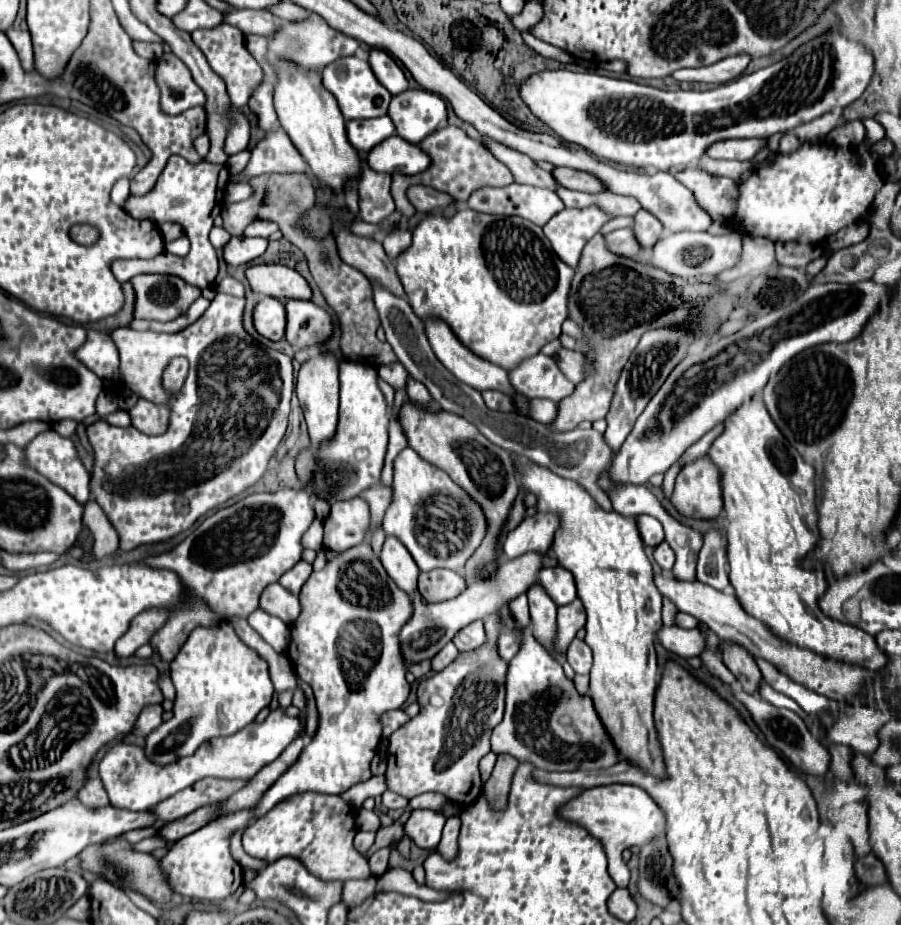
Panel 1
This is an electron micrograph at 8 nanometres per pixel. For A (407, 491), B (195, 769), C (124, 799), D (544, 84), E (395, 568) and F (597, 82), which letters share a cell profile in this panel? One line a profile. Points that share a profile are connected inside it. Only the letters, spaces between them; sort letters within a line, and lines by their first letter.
A
B C
D F
E

